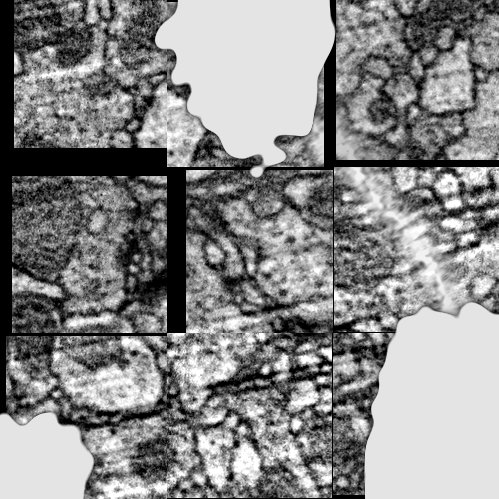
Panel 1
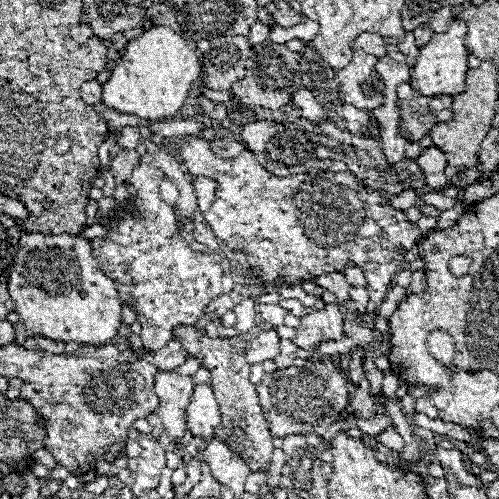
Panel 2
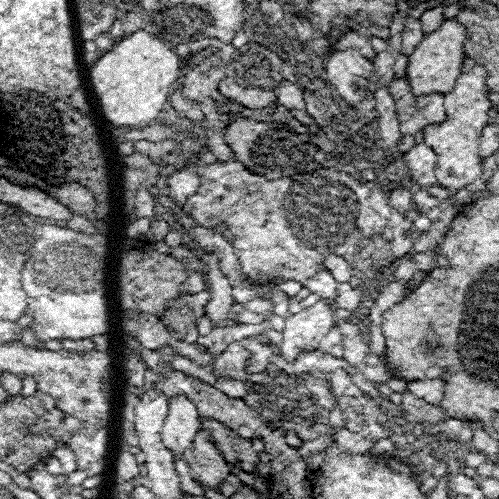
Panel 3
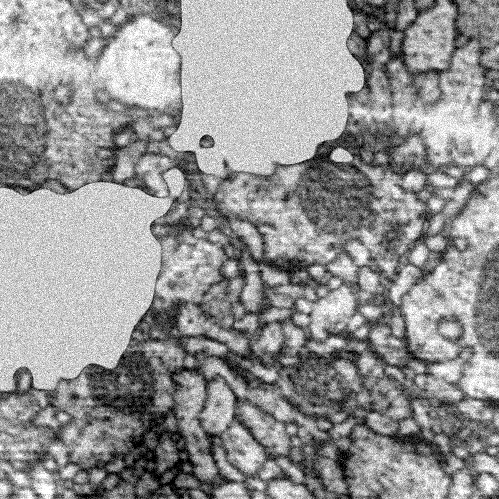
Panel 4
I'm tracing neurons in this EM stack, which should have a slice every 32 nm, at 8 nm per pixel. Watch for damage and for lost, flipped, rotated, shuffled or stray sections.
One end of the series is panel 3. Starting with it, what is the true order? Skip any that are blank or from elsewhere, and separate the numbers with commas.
3, 4, 2, 1

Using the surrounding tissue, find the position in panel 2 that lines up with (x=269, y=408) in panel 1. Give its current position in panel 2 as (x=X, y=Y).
(x=229, y=355)

